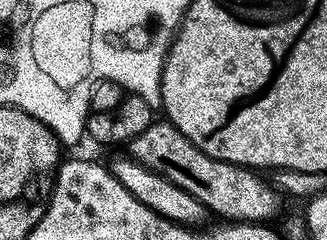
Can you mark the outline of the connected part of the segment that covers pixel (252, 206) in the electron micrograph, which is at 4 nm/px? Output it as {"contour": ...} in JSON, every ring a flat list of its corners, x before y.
{"contour":[[167,118,153,119,152,124,146,126,146,130,142,134,138,134,138,138,130,141,130,155,139,164,145,164,150,170,154,170,165,176,170,182,174,182,174,186,178,186,189,192,194,198,198,198,198,202,202,202,202,206,206,206,213,217,220,216,216,218,221,221,262,224,275,221,281,215,281,193,267,179,264,181,260,177,263,175,257,174,253,169,245,168,242,164,231,164,225,160,210,158,210,154,198,150,198,146,194,146,194,142,190,142,190,138,186,138,186,134,179,132]]}

